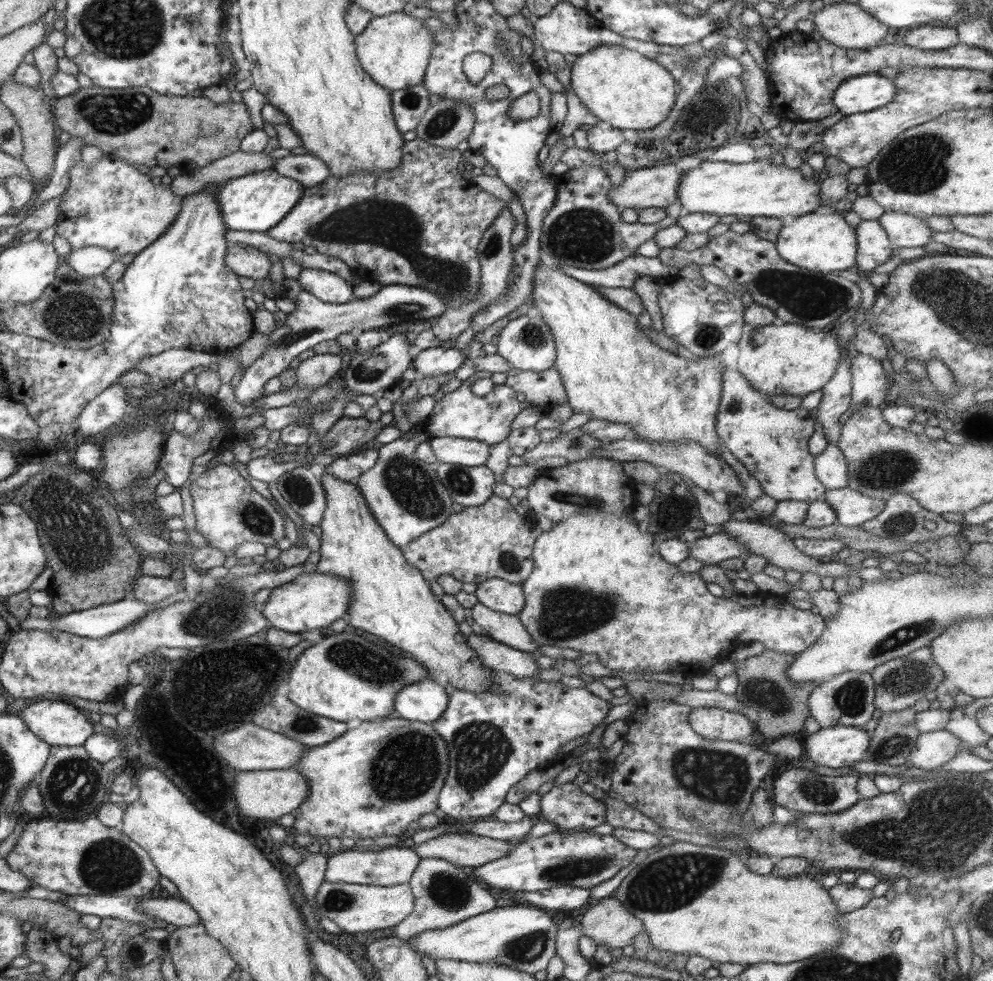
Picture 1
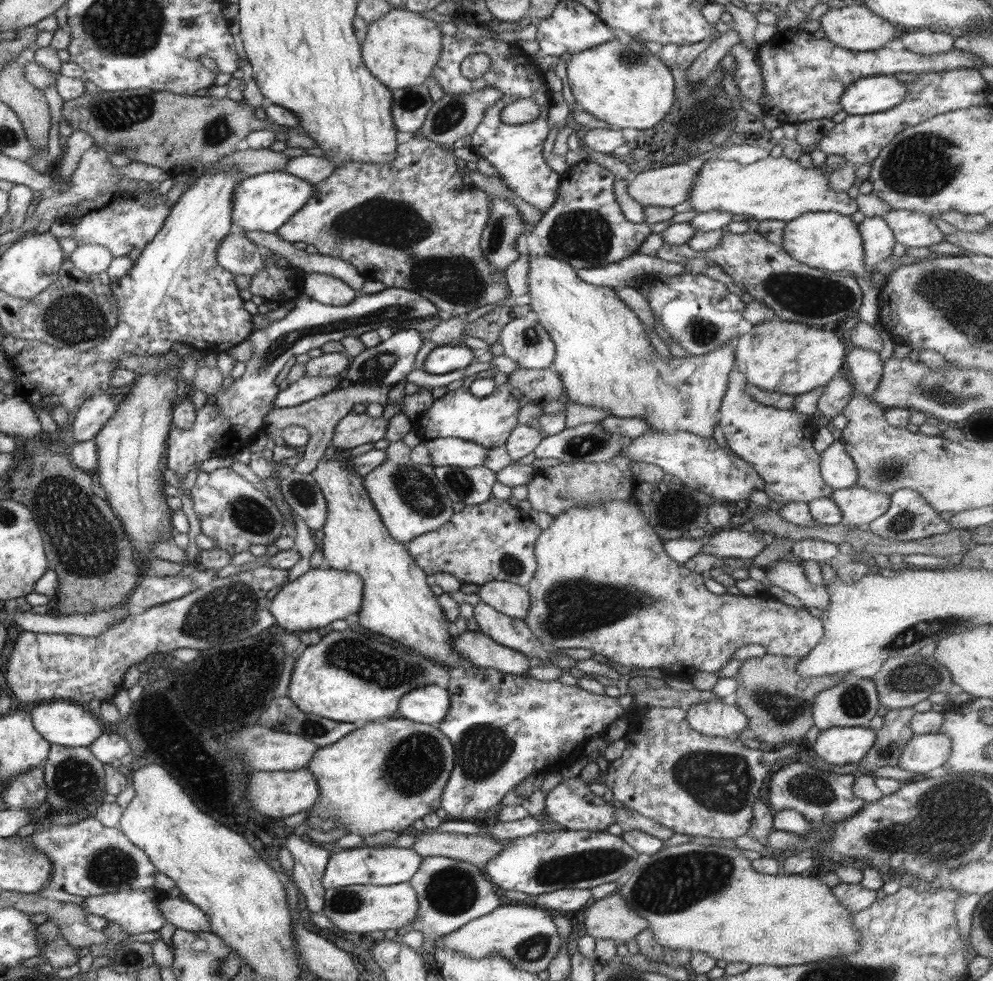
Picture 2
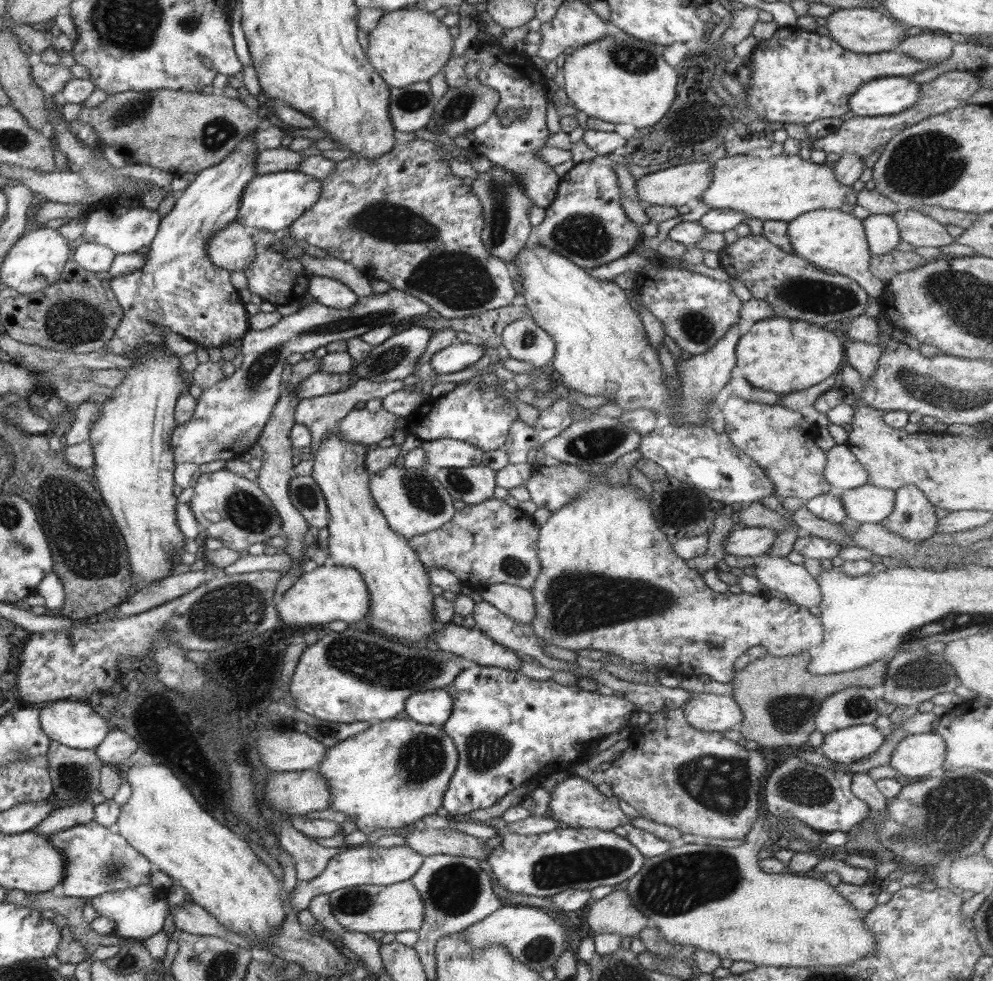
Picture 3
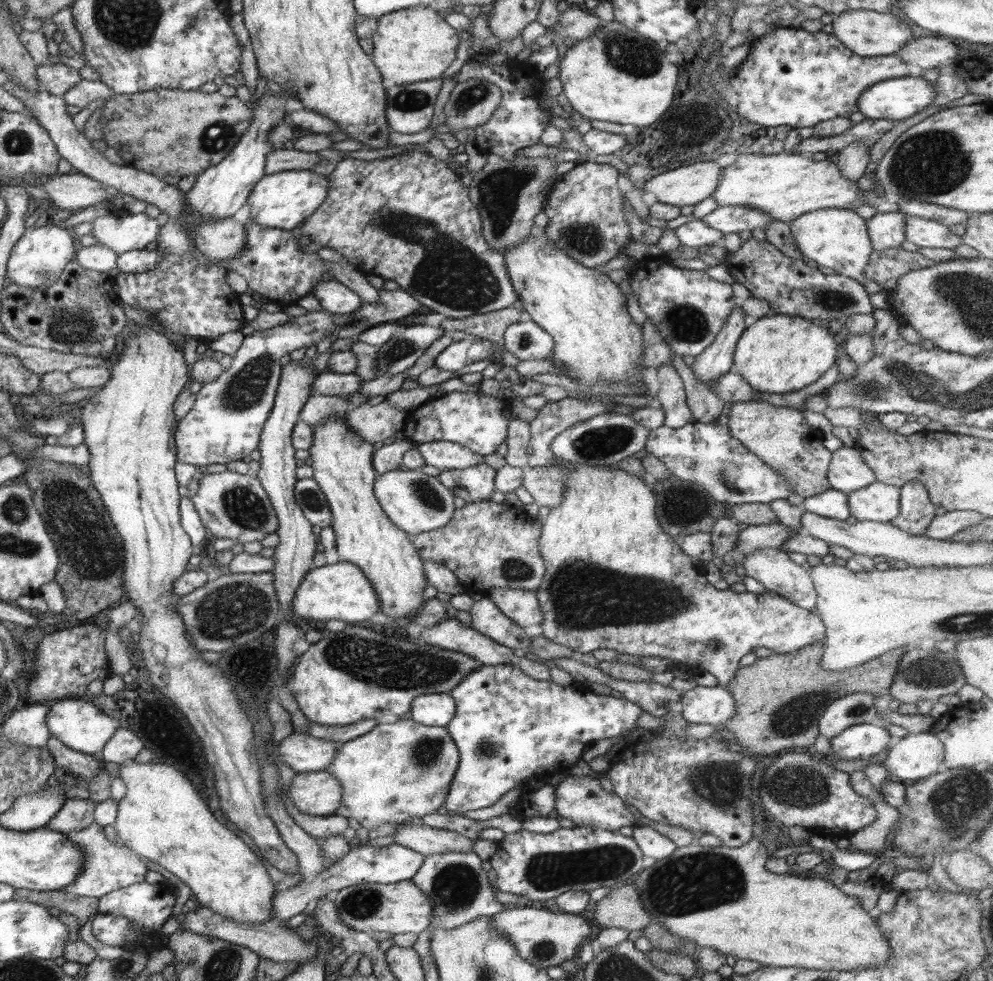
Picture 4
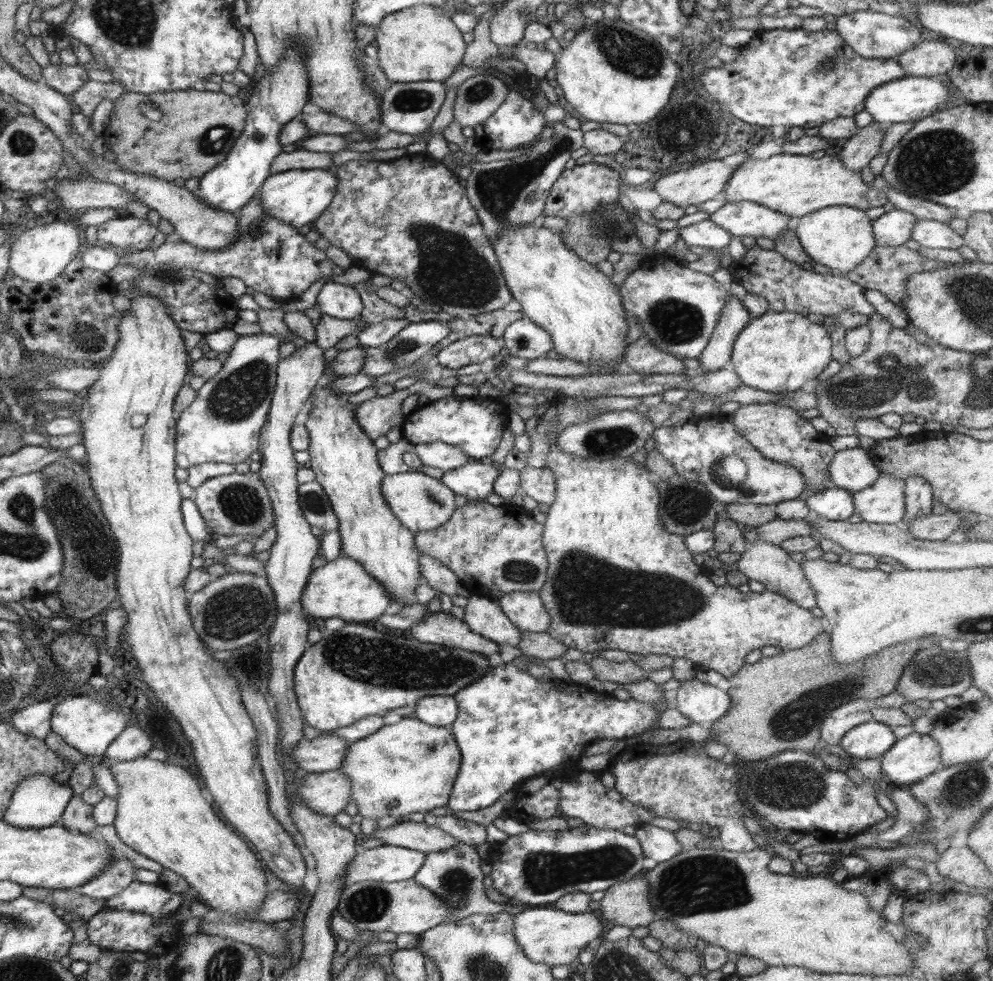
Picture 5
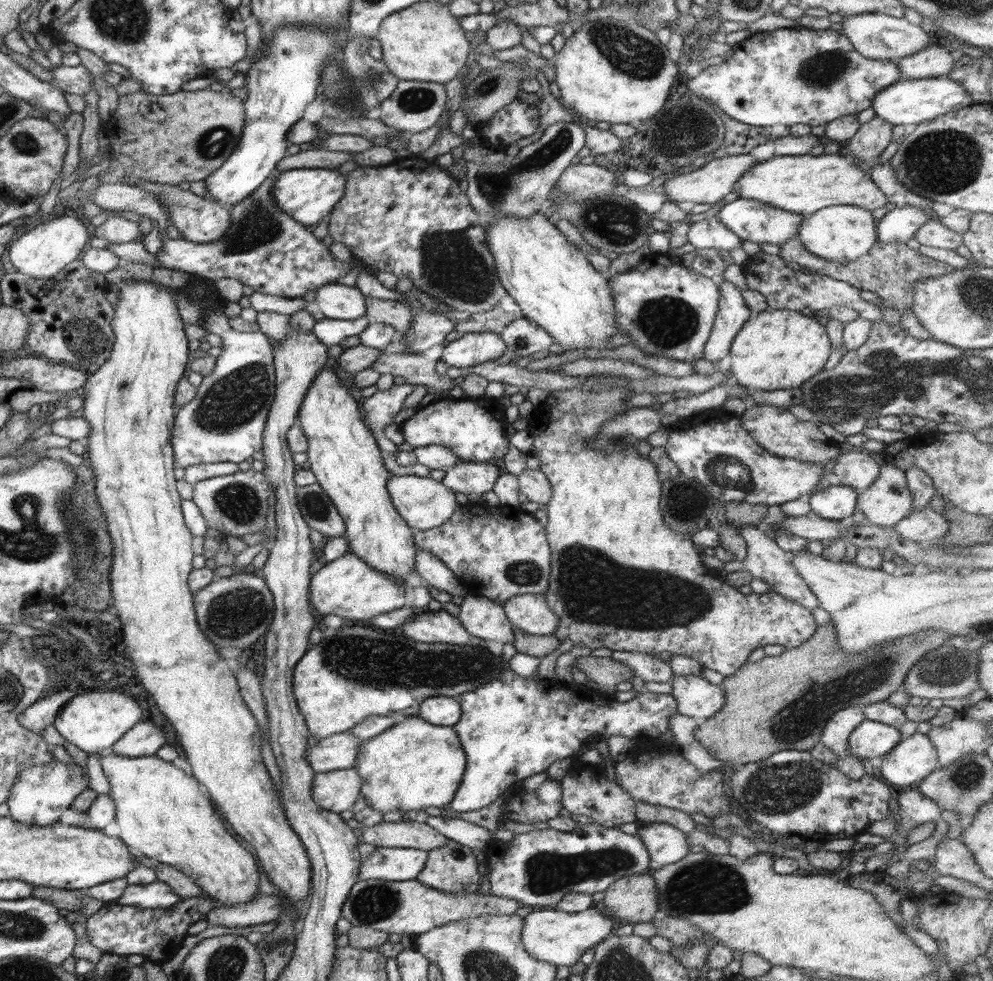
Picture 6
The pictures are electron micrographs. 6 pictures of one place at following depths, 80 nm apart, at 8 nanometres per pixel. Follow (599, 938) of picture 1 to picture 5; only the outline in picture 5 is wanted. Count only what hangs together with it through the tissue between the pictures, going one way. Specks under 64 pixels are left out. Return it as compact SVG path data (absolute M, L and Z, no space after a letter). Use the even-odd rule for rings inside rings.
M643 875L609 886L600 904L602 905L598 913L600 918L606 920L608 924L615 924L616 928L622 926L632 930L637 926L648 926L654 920L655 913L650 905L648 881Z

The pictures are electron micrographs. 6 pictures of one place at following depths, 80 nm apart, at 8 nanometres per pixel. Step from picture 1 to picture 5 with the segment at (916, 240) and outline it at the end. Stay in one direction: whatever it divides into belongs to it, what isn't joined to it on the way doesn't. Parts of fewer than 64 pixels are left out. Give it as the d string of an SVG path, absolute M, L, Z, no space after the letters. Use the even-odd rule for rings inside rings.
M918 219L911 232L912 240L926 248L947 248L957 250L965 245L963 236L954 232L946 223L936 220Z

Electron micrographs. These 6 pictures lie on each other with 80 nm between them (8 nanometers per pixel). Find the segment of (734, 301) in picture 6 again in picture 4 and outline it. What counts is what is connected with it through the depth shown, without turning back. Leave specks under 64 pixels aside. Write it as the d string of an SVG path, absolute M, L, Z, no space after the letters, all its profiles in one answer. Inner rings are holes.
M733 308L731 316L724 323L714 342L701 355L695 357L691 368L698 380L711 384L723 374L733 370L733 354L735 346L750 320L741 308Z

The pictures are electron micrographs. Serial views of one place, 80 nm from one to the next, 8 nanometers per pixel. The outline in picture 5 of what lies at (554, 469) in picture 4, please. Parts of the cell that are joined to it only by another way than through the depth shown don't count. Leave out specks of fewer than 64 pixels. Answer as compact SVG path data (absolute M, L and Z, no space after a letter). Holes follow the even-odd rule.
M526 465L520 471L520 486L522 494L531 496L540 504L550 505L556 498L556 477L548 468L534 468Z

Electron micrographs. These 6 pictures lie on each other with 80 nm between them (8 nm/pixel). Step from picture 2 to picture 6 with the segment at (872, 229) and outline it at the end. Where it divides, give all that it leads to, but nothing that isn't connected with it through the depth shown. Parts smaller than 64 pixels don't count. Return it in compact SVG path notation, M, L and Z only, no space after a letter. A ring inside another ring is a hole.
M896 207L877 222L877 240L906 243L928 220L934 220L930 211L914 207Z

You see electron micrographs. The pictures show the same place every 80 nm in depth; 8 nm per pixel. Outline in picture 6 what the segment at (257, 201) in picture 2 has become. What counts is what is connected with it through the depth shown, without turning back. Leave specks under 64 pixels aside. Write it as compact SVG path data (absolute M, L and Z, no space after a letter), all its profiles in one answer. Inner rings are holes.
M302 168L297 170L282 171L277 174L272 197L276 207L286 213L288 217L306 228L319 224L325 216L332 212L332 208L344 196L346 175L343 176L337 169Z

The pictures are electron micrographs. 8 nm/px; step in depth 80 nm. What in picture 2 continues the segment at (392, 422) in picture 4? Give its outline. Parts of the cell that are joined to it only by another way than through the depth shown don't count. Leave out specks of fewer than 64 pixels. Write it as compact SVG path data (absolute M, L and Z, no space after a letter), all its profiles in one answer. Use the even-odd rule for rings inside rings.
M366 411L362 414L351 412L339 420L331 446L333 448L351 449L368 442L382 440L389 426L389 420L383 415L370 417Z

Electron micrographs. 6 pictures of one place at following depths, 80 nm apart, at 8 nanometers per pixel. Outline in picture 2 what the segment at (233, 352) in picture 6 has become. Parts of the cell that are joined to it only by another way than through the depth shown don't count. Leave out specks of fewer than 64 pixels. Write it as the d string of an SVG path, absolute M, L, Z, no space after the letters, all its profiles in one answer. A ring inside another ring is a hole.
M386 287L384 291L377 294L358 294L354 302L346 306L324 305L308 297L308 294L302 293L295 297L295 307L288 311L288 314L282 319L274 322L268 328L256 329L248 338L253 348L253 355L246 363L244 374L236 379L228 390L219 388L216 394L207 396L206 403L202 409L197 412L196 420L192 427L184 430L173 428L171 437L168 438L167 465L170 472L178 476L185 476L193 469L195 464L200 464L204 460L214 458L215 456L234 456L243 449L248 449L249 444L255 439L257 434L265 429L266 416L269 410L275 407L276 395L280 392L274 385L274 380L278 373L284 368L284 364L292 358L310 352L313 348L321 348L330 341L339 341L343 336L360 336L365 332L384 327L396 326L396 322L418 321L428 319L438 315L441 320L451 317L450 313L440 311L439 308L428 298L420 294L412 293L412 290L402 288Z

